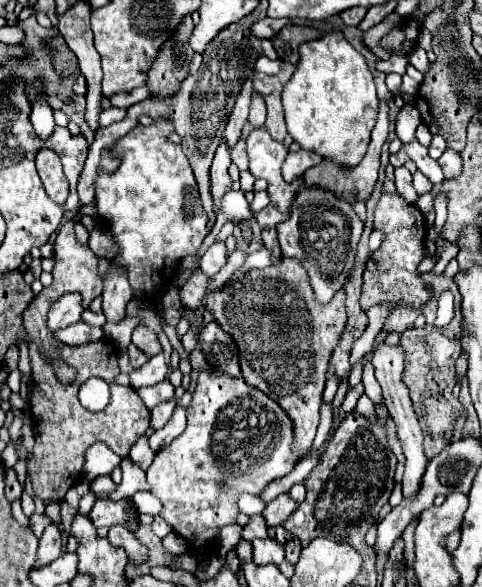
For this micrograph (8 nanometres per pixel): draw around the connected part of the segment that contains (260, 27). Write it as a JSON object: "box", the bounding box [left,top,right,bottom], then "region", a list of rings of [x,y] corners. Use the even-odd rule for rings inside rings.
{"box":[252,18,288,38],"region":[[[262,18],[256,24],[252,24],[252,36],[256,38],[272,38],[274,34],[278,34],[278,30],[288,24],[288,20],[272,20],[272,18]]]}

